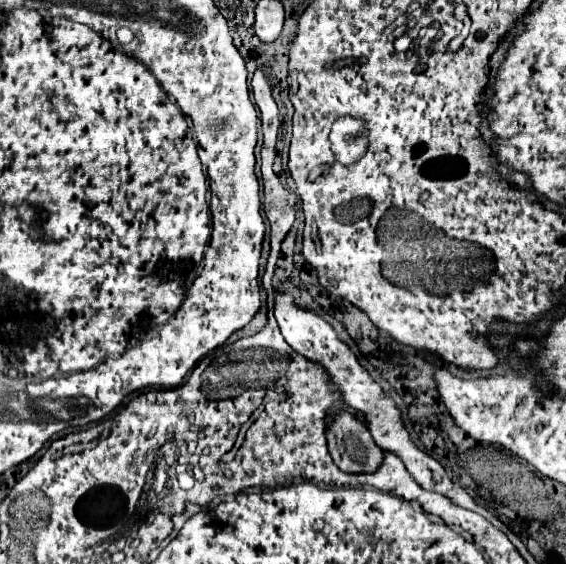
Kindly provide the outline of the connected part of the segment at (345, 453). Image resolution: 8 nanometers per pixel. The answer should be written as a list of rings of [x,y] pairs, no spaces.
[[[337,412],[327,428],[327,444],[333,462],[347,474],[373,474],[383,462],[383,450],[373,442],[367,426],[349,412]]]

